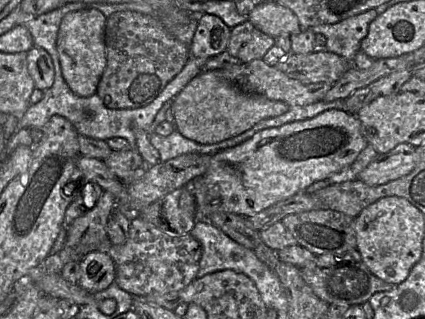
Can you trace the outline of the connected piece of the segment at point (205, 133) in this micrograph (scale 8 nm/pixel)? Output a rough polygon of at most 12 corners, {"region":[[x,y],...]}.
{"region":[[202,71],[173,98],[176,130],[235,137],[289,105]]}

